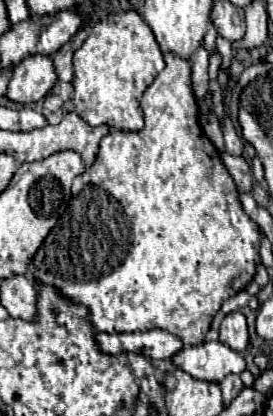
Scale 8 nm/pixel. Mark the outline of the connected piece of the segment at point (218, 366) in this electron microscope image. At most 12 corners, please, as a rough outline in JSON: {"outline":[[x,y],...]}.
{"outline":[[222,342],[182,348],[174,364],[196,380],[220,384],[242,374],[240,352]]}

